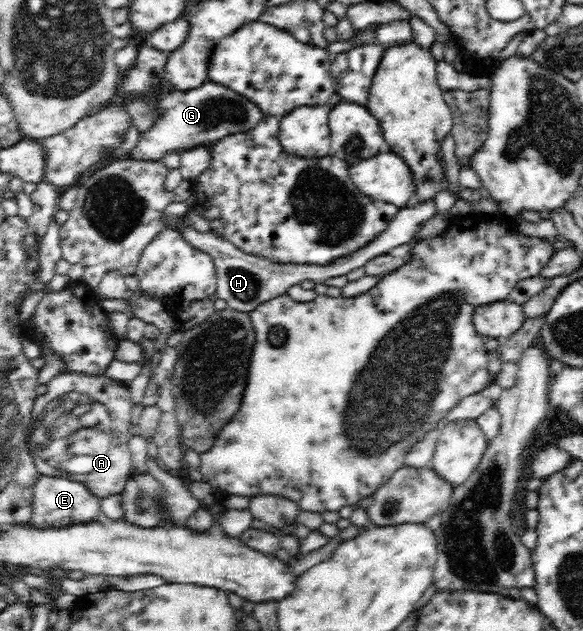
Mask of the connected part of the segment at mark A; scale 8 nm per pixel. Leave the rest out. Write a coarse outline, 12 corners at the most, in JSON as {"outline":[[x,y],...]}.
{"outline":[[61,373],[37,396],[36,470],[99,498],[134,472],[128,384]]}

